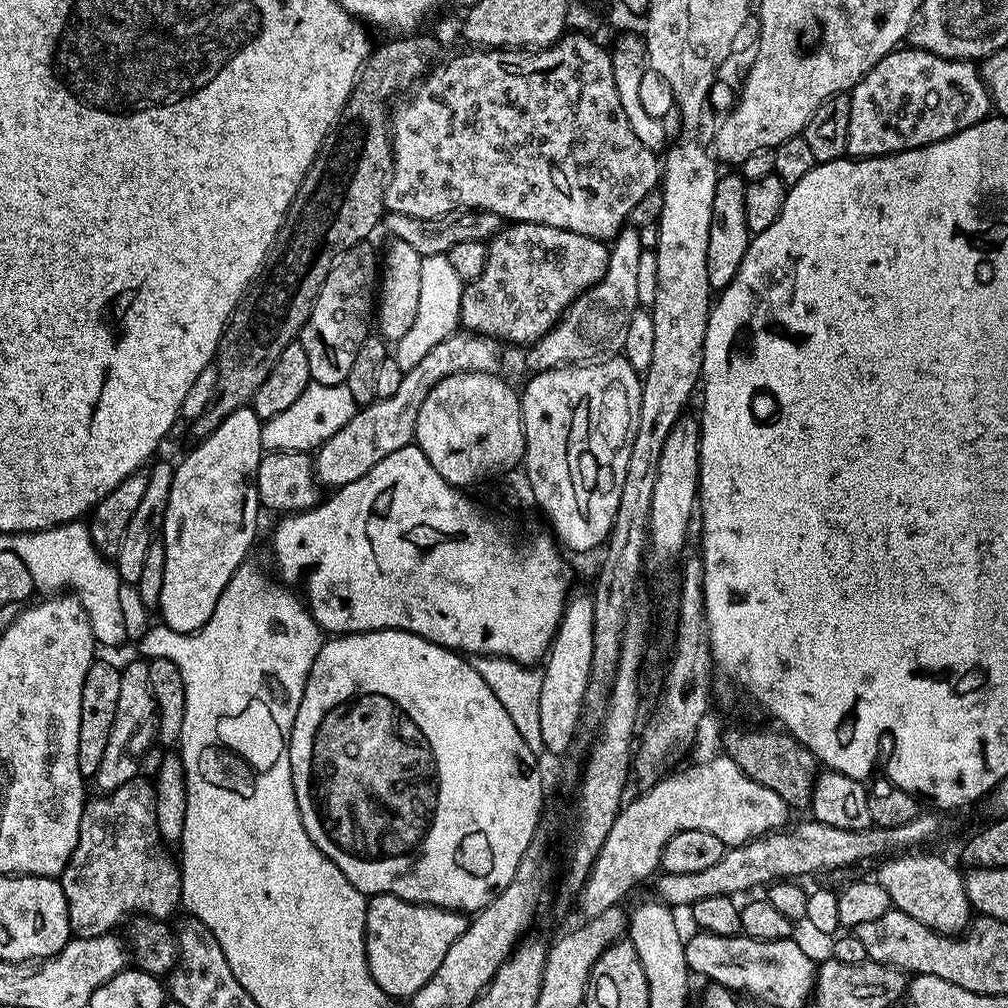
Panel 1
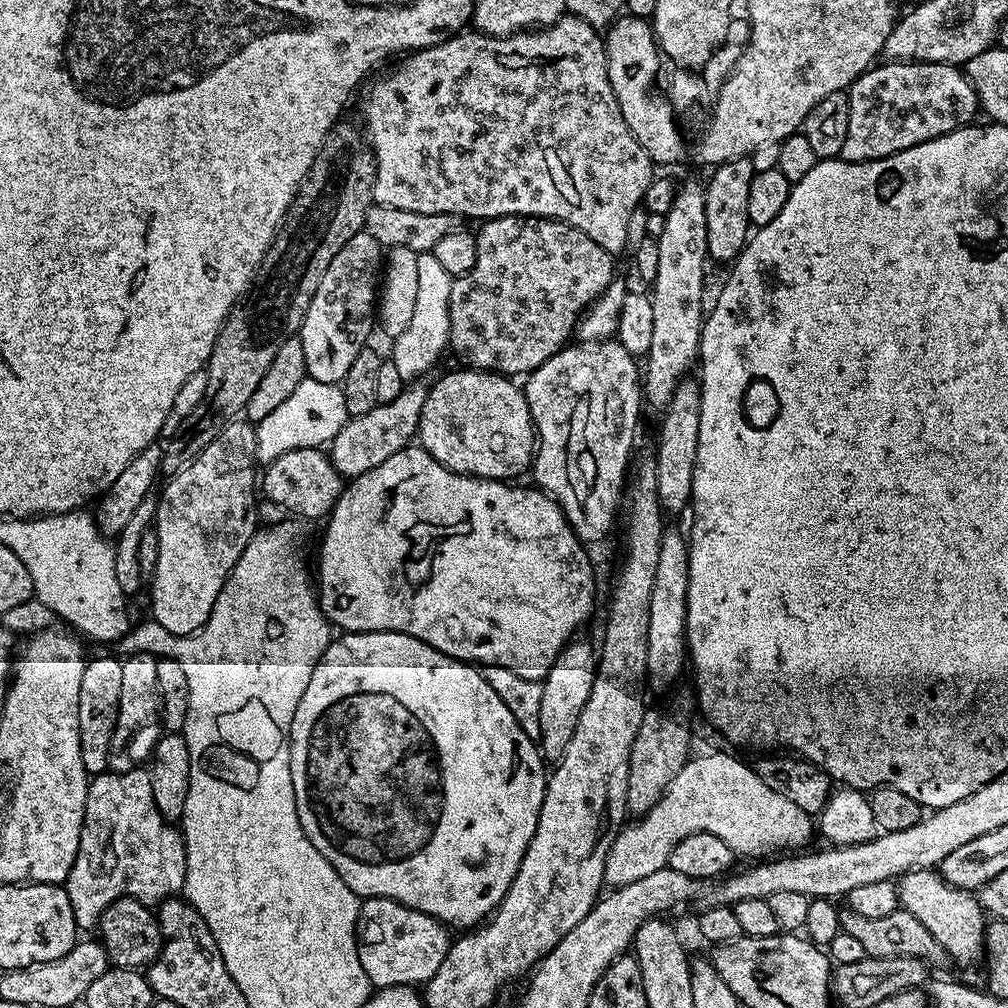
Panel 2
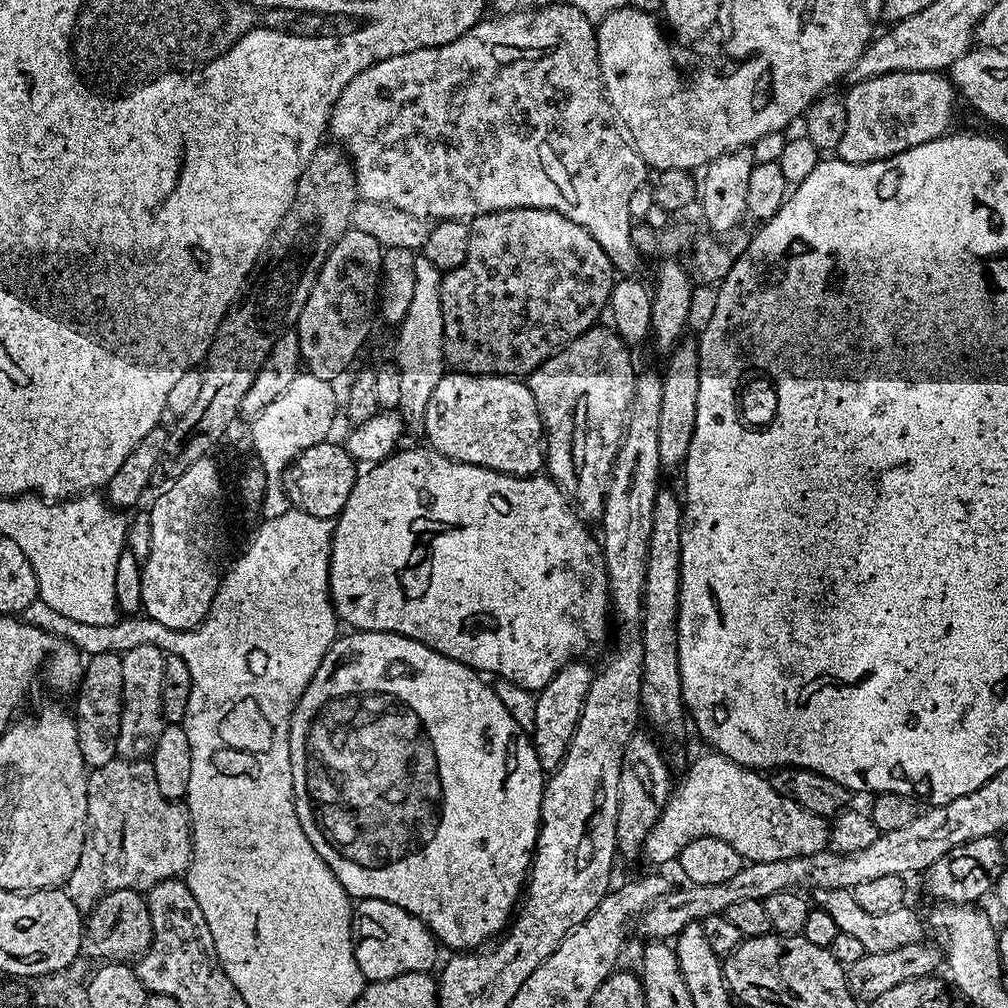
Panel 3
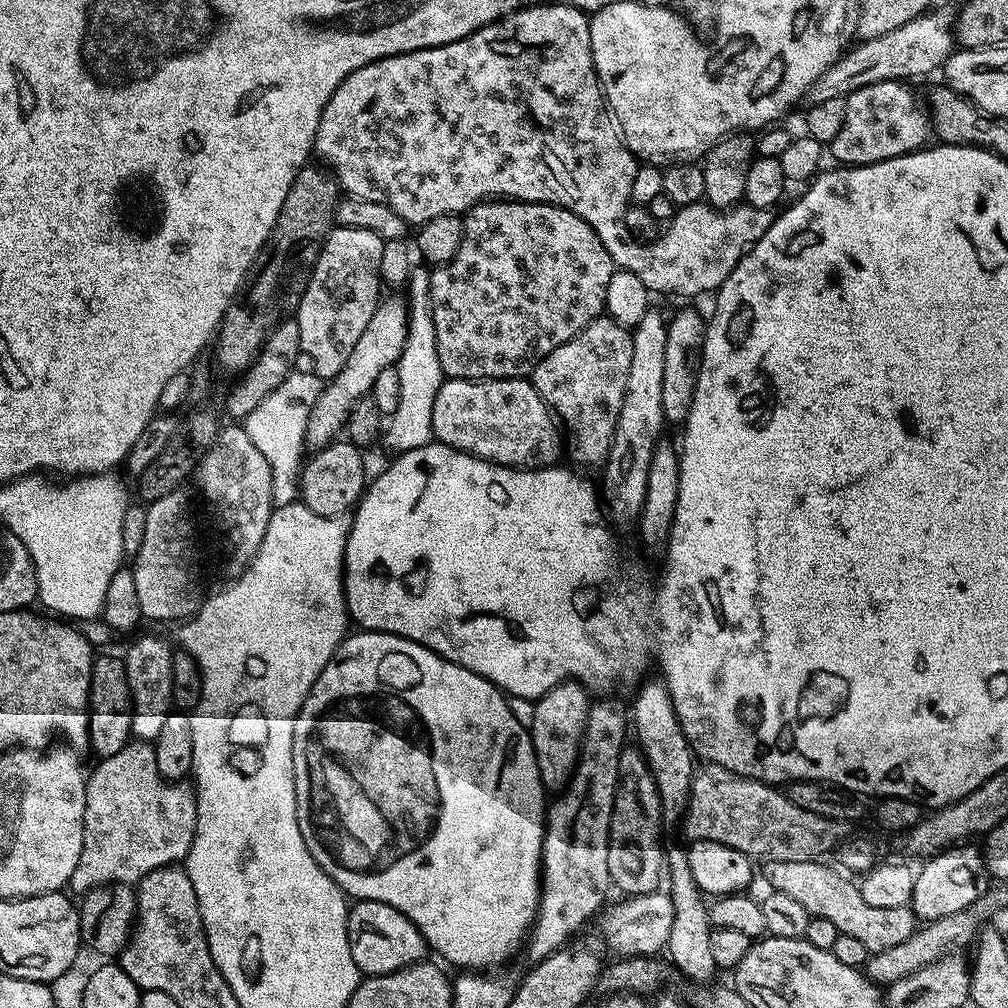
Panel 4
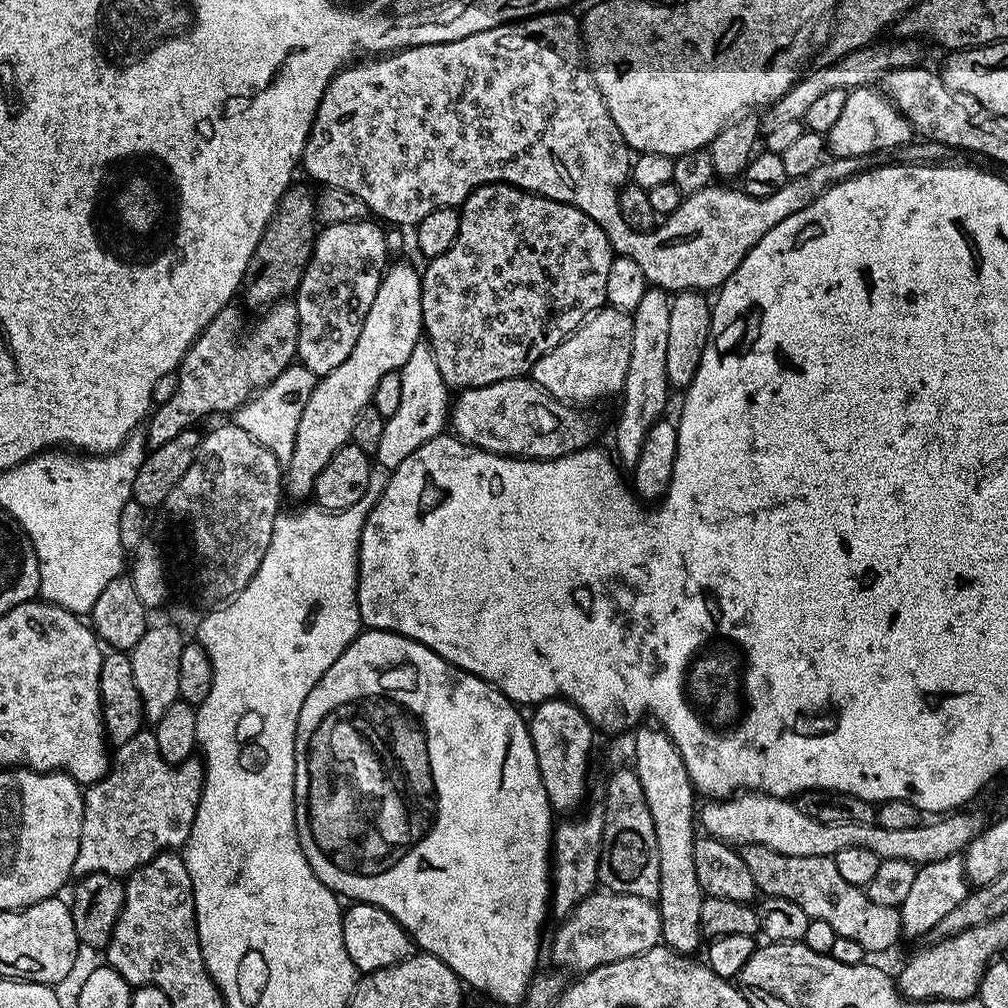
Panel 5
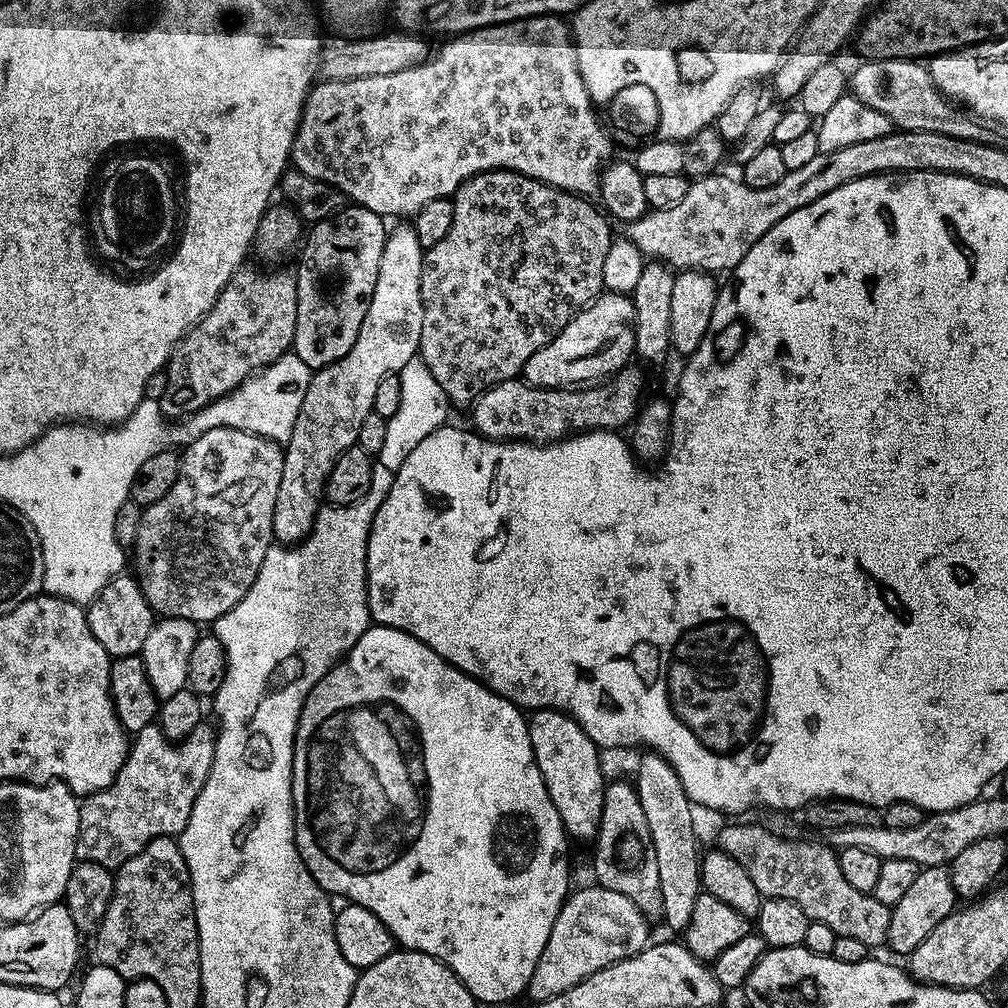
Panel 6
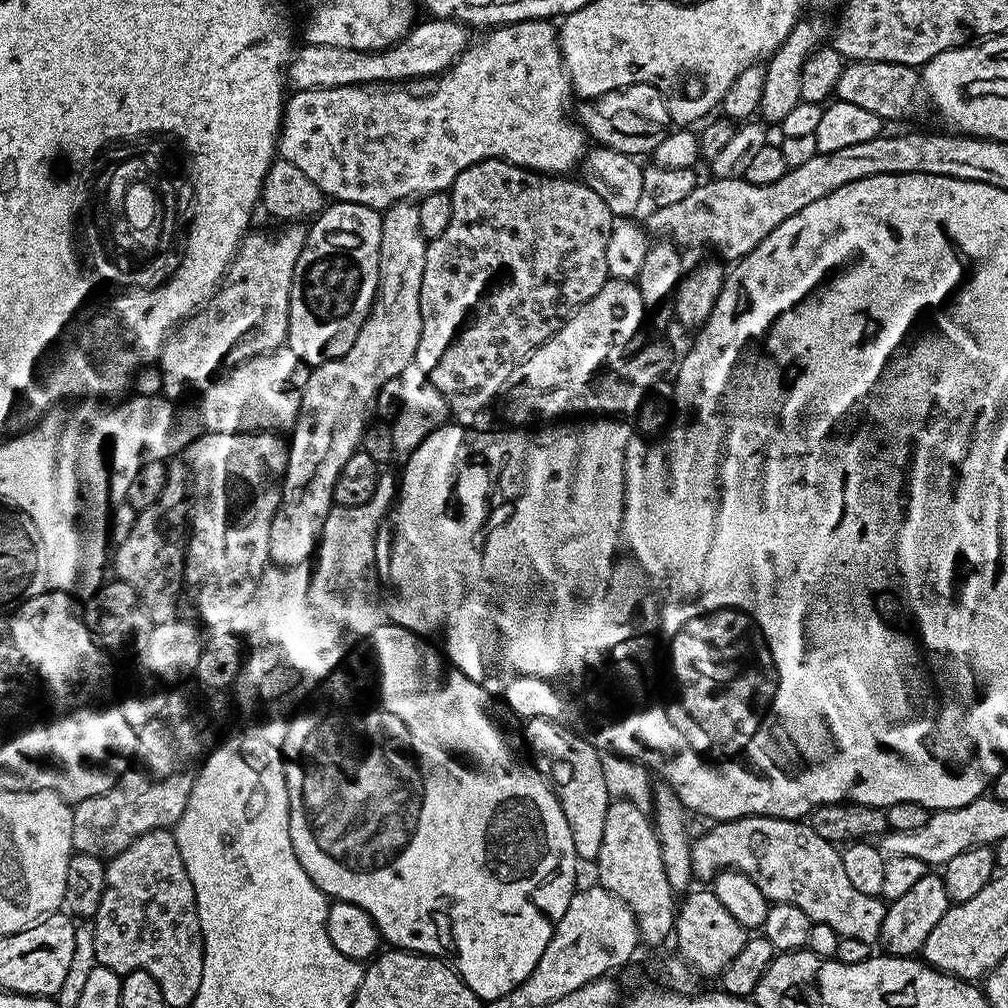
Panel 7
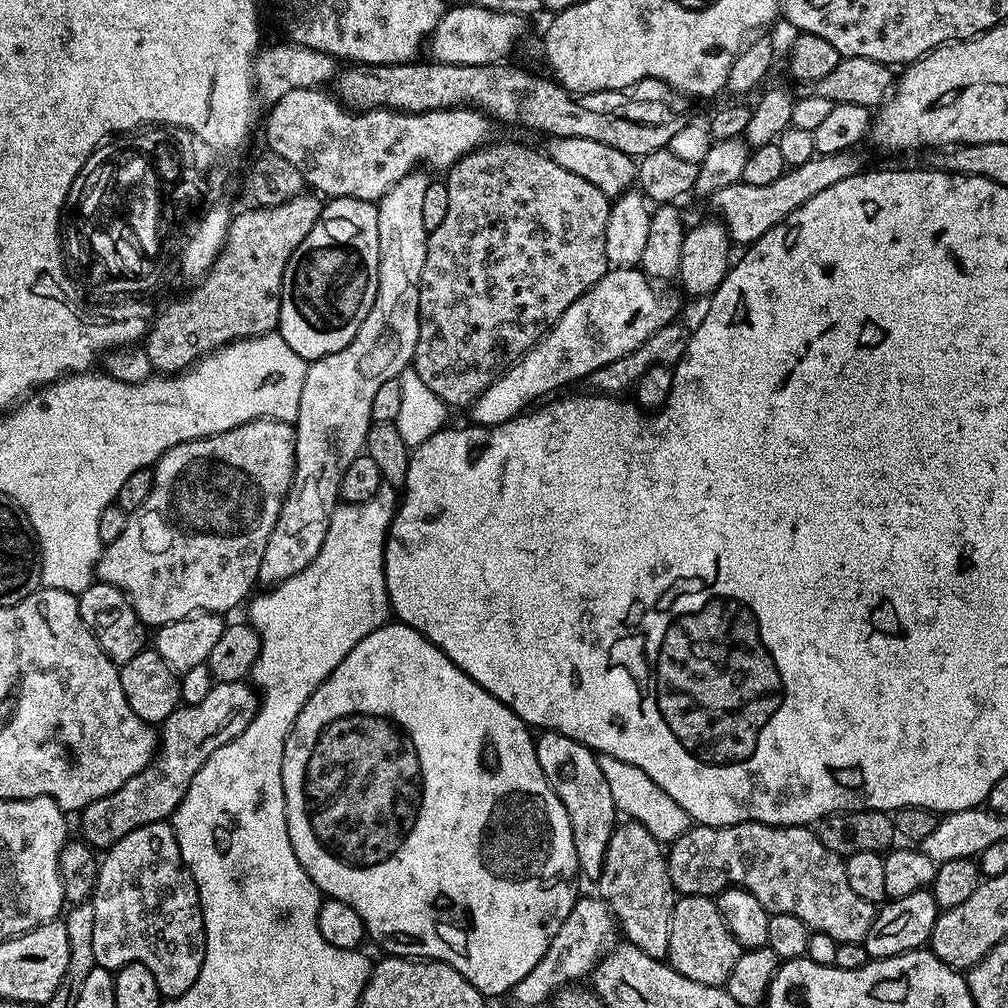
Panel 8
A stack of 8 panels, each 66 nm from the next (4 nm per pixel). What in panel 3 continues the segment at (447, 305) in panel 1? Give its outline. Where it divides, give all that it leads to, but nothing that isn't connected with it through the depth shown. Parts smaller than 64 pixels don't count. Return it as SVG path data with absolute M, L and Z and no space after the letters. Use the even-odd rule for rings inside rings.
M423 254L415 255L413 297L405 318L396 330L398 336L394 363L399 367L401 375L401 401L398 411L409 429L419 429L423 425L426 405L430 402L431 394L434 394L435 387L446 371L440 296L441 275Z

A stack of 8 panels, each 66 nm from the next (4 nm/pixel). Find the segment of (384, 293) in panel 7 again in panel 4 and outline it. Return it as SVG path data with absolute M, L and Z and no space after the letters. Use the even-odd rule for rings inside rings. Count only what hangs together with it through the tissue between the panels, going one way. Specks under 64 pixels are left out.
M392 296L381 299L374 310L374 318L370 318L366 330L362 330L362 338L358 338L358 346L354 346L350 358L346 358L346 366L331 381L323 385L318 402L312 411L310 422L306 426L305 445L315 450L333 443L345 431L350 410L371 393L374 378L382 374L382 370L393 367L402 354L403 344L407 340L409 305Z

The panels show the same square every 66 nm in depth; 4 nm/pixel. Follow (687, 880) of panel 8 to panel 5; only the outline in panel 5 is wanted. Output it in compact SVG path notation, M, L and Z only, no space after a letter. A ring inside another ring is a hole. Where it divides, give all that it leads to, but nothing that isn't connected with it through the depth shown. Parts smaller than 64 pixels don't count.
M761 844L743 845L742 855L746 866L750 866L750 874L754 874L757 889L764 896L781 896L798 902L802 906L802 910L806 910L809 920L827 922L835 930L837 936L850 938L854 942L860 943L865 953L884 952L902 940L899 908L878 906L878 902L870 902L865 889L850 886L850 882L846 882L846 878L842 878L842 874L838 874L838 866L833 857L810 856L800 858L790 854L778 854L778 850L770 850Z

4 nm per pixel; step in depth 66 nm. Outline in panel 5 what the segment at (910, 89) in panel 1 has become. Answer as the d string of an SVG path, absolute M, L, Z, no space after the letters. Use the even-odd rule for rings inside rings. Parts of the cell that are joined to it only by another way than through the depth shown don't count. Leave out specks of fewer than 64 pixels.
M875 87L854 88L848 92L846 106L838 122L826 134L826 148L832 156L875 157L875 152L891 153L904 144L911 144L914 139L912 123L897 110L883 92Z

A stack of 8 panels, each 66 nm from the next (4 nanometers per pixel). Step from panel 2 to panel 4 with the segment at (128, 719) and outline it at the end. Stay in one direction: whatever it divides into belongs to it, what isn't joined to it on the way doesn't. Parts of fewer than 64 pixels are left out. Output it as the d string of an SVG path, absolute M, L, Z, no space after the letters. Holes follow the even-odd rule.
M140 636L128 648L128 653L123 653L122 659L126 666L126 682L130 682L132 695L132 735L137 740L154 742L158 738L158 729L162 722L166 722L169 712L173 711L172 702L172 654L173 645L163 640L160 636Z

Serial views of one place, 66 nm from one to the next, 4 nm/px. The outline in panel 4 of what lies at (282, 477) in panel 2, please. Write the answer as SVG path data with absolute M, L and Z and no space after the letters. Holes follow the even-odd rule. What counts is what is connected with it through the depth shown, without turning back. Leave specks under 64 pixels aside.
M344 438L337 439L324 448L315 449L300 469L299 499L319 516L344 516L351 513L360 503L366 487L364 456L361 449L349 444Z

